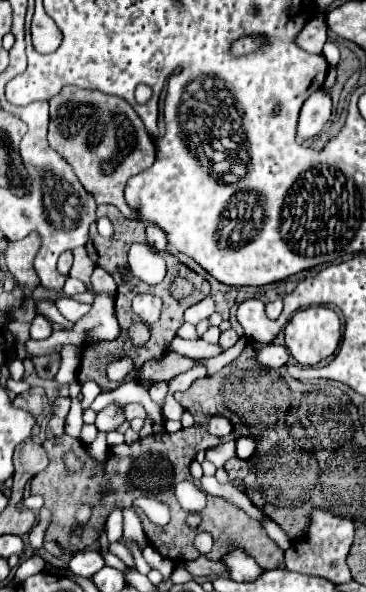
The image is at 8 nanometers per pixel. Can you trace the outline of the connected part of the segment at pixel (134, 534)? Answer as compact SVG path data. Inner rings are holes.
M133 507L123 511L123 539L129 543L135 543L141 551L149 545L147 537L143 535L143 529L141 529L141 519L137 517Z

